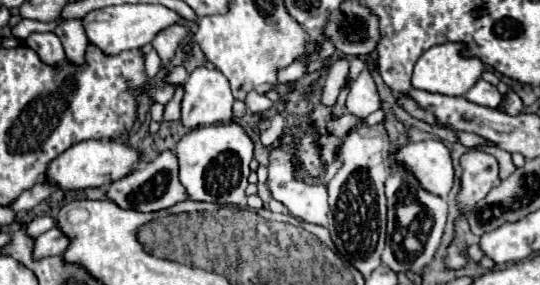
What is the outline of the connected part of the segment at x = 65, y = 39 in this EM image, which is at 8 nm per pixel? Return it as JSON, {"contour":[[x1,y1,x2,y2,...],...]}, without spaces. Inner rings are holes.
{"contour":[[82,20,62,22,54,32,62,40,68,62,74,64,74,66,84,66,86,64,88,40,86,40,86,34,82,32]]}

